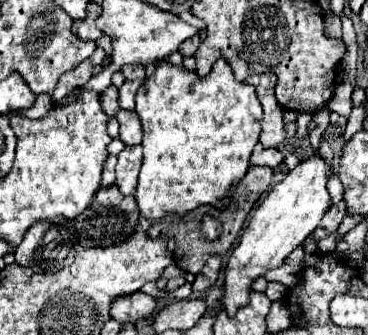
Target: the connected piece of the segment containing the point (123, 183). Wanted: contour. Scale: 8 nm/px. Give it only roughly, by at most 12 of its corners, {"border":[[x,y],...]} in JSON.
{"border":[[142,145],[118,155],[116,187],[134,195],[142,163]]}

